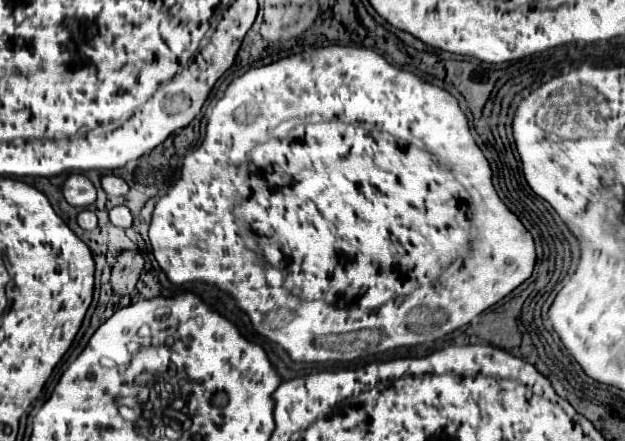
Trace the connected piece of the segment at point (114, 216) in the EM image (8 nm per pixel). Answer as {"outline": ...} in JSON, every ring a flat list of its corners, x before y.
{"outline":[[125,205,113,207,113,209,109,211,109,219,111,219,111,223,113,223,115,227,121,227,121,229,129,229,131,223,133,223,131,211,129,211]]}

